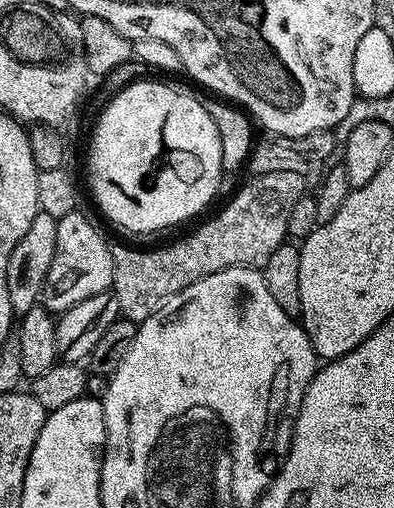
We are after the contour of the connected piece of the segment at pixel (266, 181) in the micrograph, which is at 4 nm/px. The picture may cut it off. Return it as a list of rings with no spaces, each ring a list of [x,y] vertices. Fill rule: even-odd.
[[[269,171],[263,175],[255,175],[247,178],[247,183],[227,201],[222,207],[222,212],[219,215],[211,217],[209,223],[202,223],[195,229],[191,235],[186,235],[183,239],[178,239],[175,243],[170,243],[167,247],[154,247],[151,251],[141,251],[138,247],[125,247],[122,243],[116,243],[116,241],[110,243],[110,252],[112,253],[112,265],[114,266],[114,281],[112,284],[112,294],[116,297],[118,302],[118,309],[123,319],[130,319],[133,323],[140,324],[144,322],[152,313],[156,313],[156,309],[161,307],[162,304],[167,303],[170,298],[176,293],[180,293],[184,289],[188,289],[188,285],[192,285],[196,281],[203,279],[205,275],[211,275],[212,273],[220,273],[224,269],[229,267],[252,267],[260,269],[268,261],[268,257],[272,253],[276,253],[276,249],[280,249],[282,243],[287,242],[288,236],[286,230],[288,229],[288,216],[292,213],[292,205],[296,205],[296,201],[300,201],[300,197],[307,194],[308,187],[306,187],[306,181],[308,181],[306,175],[300,173],[276,173],[275,171]]]

